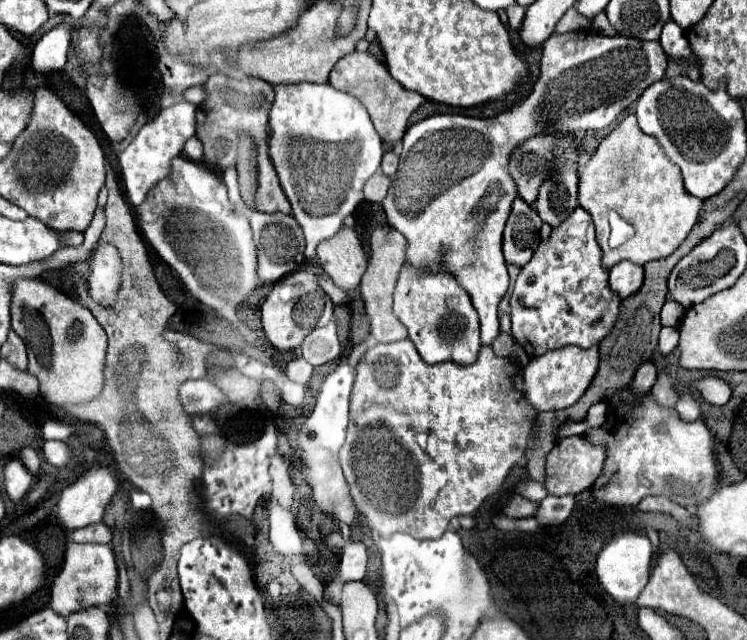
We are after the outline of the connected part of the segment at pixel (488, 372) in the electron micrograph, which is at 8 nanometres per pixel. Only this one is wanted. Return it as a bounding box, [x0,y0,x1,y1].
[339,339,535,539]

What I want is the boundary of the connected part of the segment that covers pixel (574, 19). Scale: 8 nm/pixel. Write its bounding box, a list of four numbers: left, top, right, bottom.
[557,7,591,33]

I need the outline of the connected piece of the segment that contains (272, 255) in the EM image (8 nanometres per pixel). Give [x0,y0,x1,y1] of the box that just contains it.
[249,211,303,281]

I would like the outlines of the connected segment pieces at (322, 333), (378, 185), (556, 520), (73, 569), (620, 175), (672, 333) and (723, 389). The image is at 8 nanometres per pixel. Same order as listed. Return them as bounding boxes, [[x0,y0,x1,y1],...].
[[301,321,341,365],[365,171,391,203],[533,495,575,527],[51,543,117,617],[579,115,701,269],[659,327,679,355],[693,377,731,405]]

